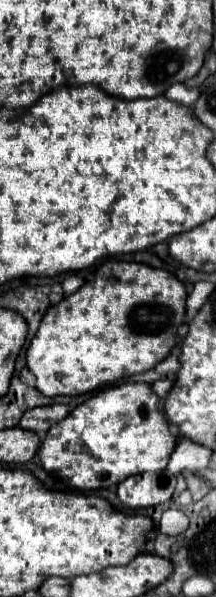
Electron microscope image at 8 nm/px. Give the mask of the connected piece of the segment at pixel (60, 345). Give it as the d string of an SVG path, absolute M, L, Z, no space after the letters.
M105 261L93 275L91 281L83 283L81 289L73 295L67 295L63 301L59 301L57 305L51 305L49 311L45 313L41 325L39 325L39 331L35 335L35 339L31 341L31 347L27 351L27 367L31 369L31 373L37 377L37 389L47 395L47 397L55 397L55 395L83 395L83 393L89 393L101 385L109 385L109 383L115 383L119 381L121 377L131 377L131 375L137 375L137 373L143 373L143 371L149 371L153 369L157 363L161 363L173 349L175 341L177 341L177 329L185 323L185 301L187 301L187 291L185 291L185 285L175 277L171 275L169 271L165 269L155 269L155 267L149 267L145 263L129 263L129 261Z

